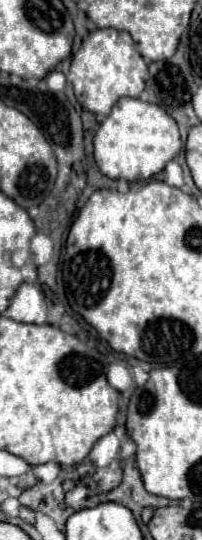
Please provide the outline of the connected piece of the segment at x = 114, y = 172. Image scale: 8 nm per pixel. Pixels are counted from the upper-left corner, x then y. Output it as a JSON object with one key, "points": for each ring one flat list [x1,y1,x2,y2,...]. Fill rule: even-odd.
{"points":[[147,87,139,98,119,98,119,102,113,106,111,114,101,122,93,138,93,156,97,168,111,180,147,180,159,174,167,166,167,162,179,154,179,150,181,138,177,122,159,106,149,104]]}

